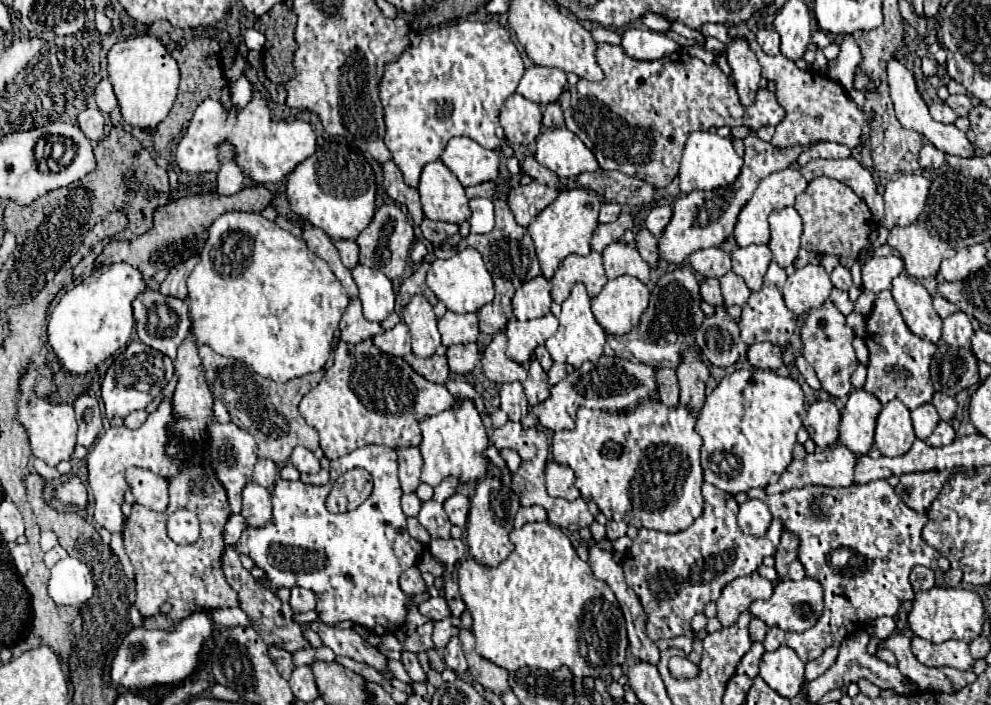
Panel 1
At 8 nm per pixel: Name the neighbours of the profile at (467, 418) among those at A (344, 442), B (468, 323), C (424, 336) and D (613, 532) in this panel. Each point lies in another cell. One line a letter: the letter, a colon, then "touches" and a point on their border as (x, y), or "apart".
A: touches (428, 417)
B: apart
C: apart
D: apart

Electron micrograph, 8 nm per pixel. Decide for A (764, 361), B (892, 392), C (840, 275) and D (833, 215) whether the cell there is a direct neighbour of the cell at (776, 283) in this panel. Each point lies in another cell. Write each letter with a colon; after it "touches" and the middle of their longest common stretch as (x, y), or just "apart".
A: touches (767, 341)
B: apart
C: apart
D: apart

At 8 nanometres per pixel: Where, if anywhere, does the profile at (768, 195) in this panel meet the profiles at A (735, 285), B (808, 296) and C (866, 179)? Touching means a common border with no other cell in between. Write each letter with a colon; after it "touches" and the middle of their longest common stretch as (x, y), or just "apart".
A: apart
B: apart
C: touches (801, 173)

